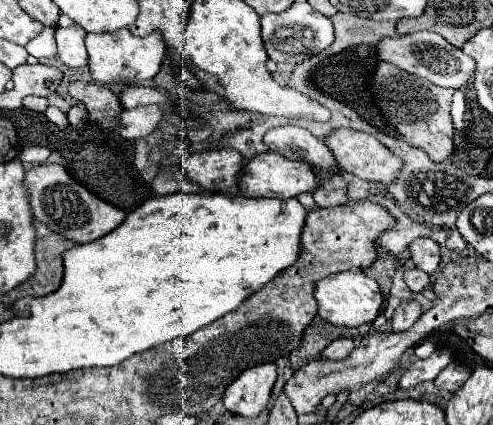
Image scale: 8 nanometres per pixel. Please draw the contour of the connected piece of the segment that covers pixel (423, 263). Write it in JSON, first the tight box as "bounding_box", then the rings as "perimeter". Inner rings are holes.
{"bounding_box":[411,240,441,274],"perimeter":[[[415,240],[411,242],[411,260],[415,266],[427,274],[433,274],[439,268],[441,256],[439,256],[439,246],[433,240]]]}

